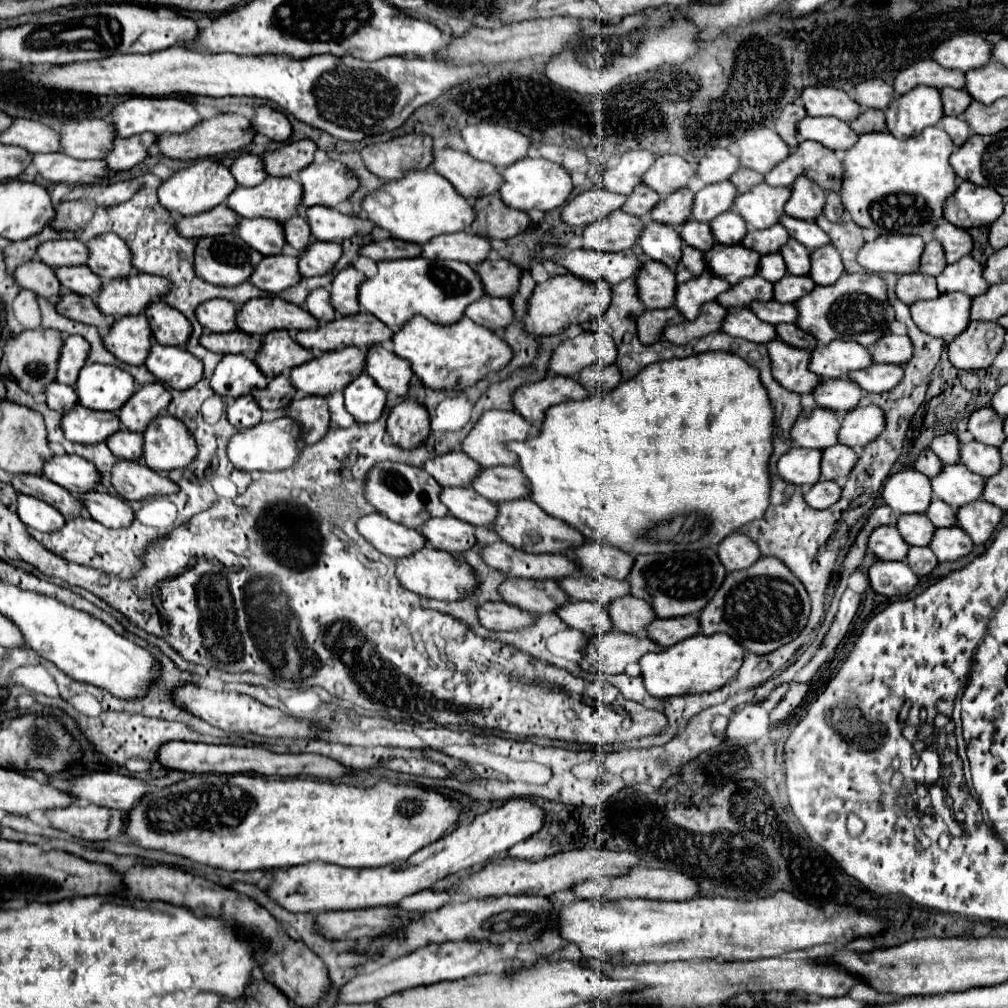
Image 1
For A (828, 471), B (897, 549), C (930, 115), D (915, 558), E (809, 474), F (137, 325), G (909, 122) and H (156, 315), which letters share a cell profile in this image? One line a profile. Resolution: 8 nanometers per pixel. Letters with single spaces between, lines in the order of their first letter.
A
B
C G
D
E
F
H

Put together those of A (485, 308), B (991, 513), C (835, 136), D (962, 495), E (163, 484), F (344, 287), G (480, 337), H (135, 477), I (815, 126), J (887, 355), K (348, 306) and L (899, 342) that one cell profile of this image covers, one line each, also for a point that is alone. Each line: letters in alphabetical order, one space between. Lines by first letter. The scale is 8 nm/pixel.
A
B
C I
D
E H
F K
G
J L

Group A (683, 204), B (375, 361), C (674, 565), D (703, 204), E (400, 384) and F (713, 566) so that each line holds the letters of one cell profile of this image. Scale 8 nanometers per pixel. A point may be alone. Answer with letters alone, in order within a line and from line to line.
A
B E
C F
D

